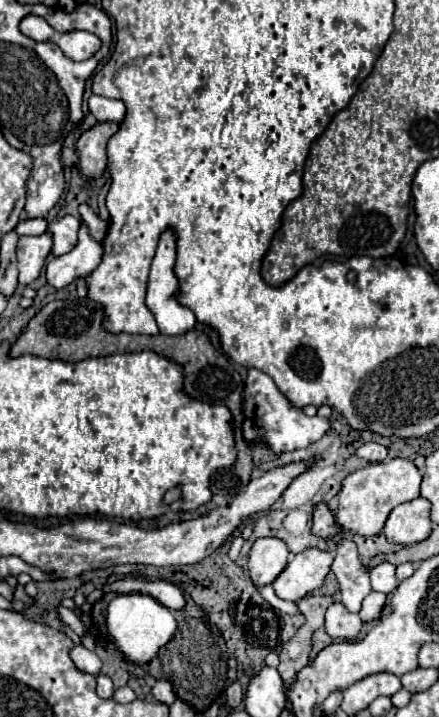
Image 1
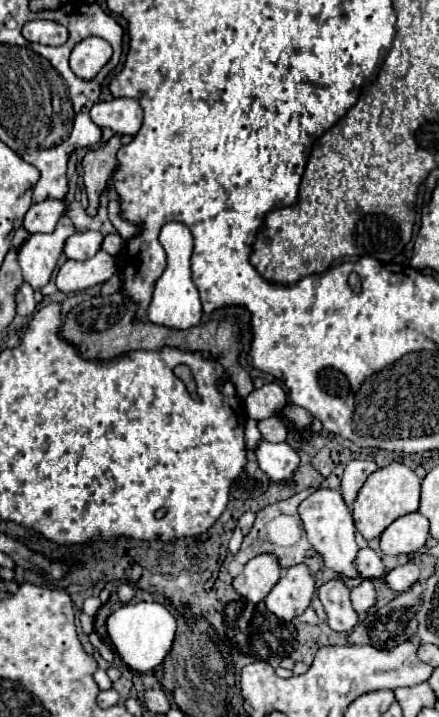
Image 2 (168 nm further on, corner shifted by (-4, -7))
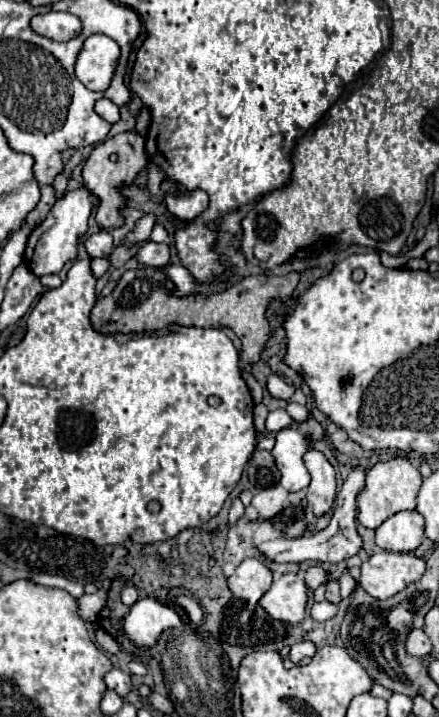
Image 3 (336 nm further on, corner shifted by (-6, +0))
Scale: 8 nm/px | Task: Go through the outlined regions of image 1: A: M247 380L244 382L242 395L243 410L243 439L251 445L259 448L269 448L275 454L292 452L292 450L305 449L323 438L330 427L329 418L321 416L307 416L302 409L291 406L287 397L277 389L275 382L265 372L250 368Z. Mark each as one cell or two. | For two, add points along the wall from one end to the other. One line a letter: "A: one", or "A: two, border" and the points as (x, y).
A: one

